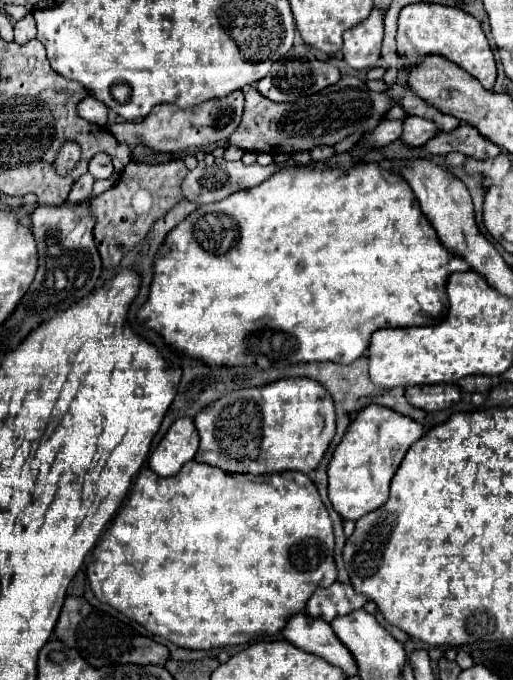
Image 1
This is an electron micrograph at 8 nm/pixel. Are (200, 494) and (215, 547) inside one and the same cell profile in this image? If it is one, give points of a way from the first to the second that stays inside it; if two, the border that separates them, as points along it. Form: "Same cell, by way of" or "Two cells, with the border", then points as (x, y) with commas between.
Same cell, by way of (208, 521)

